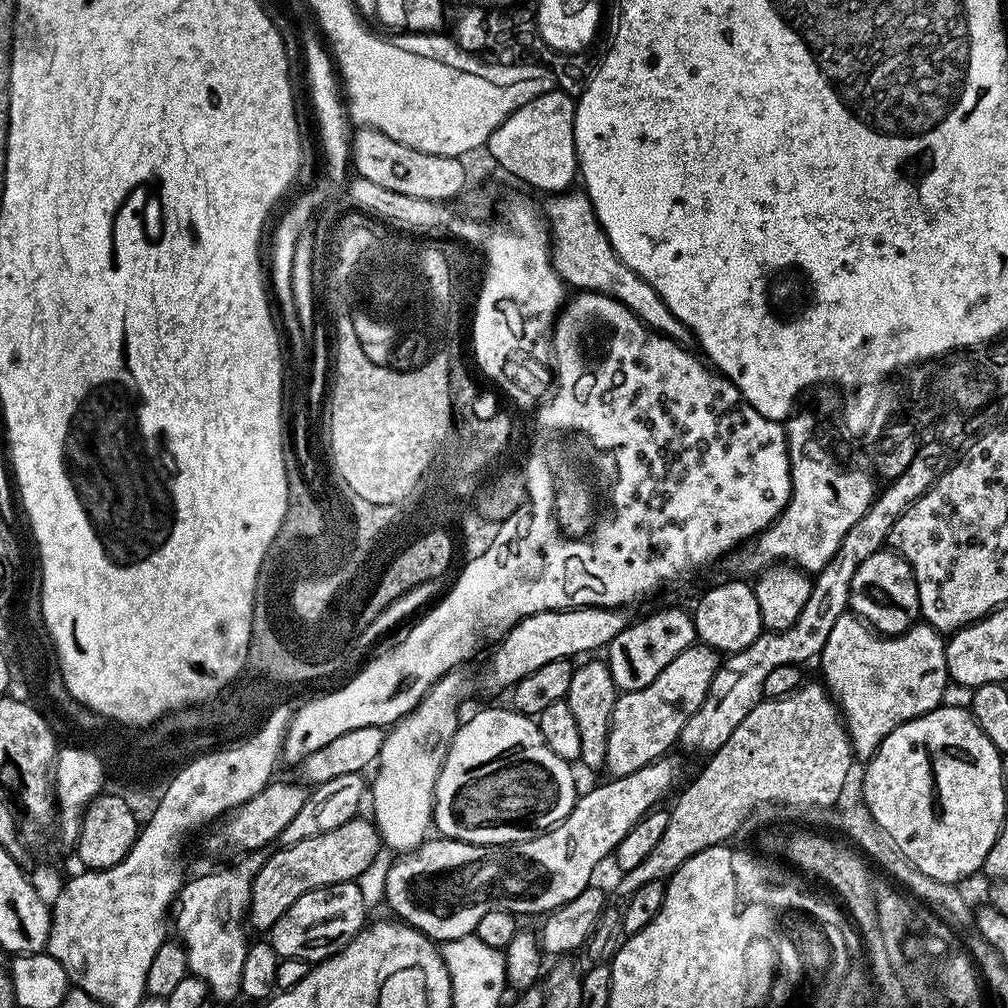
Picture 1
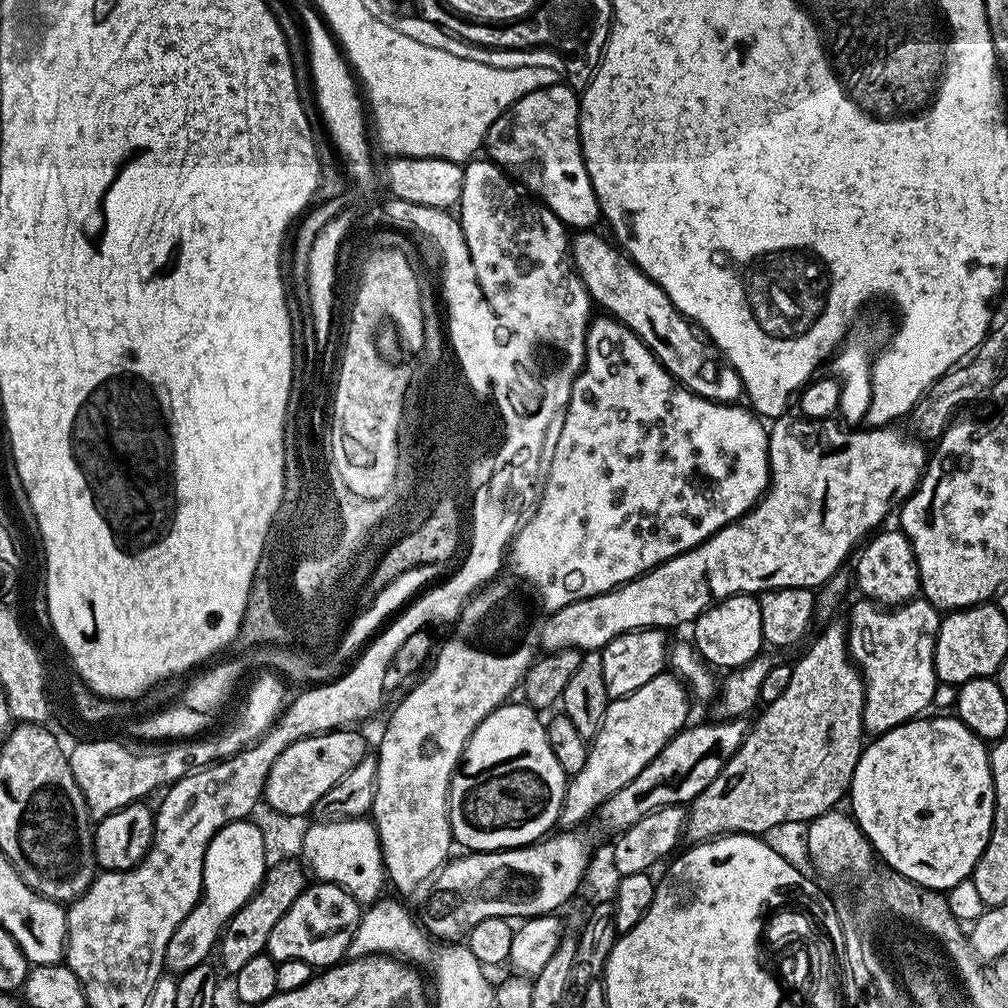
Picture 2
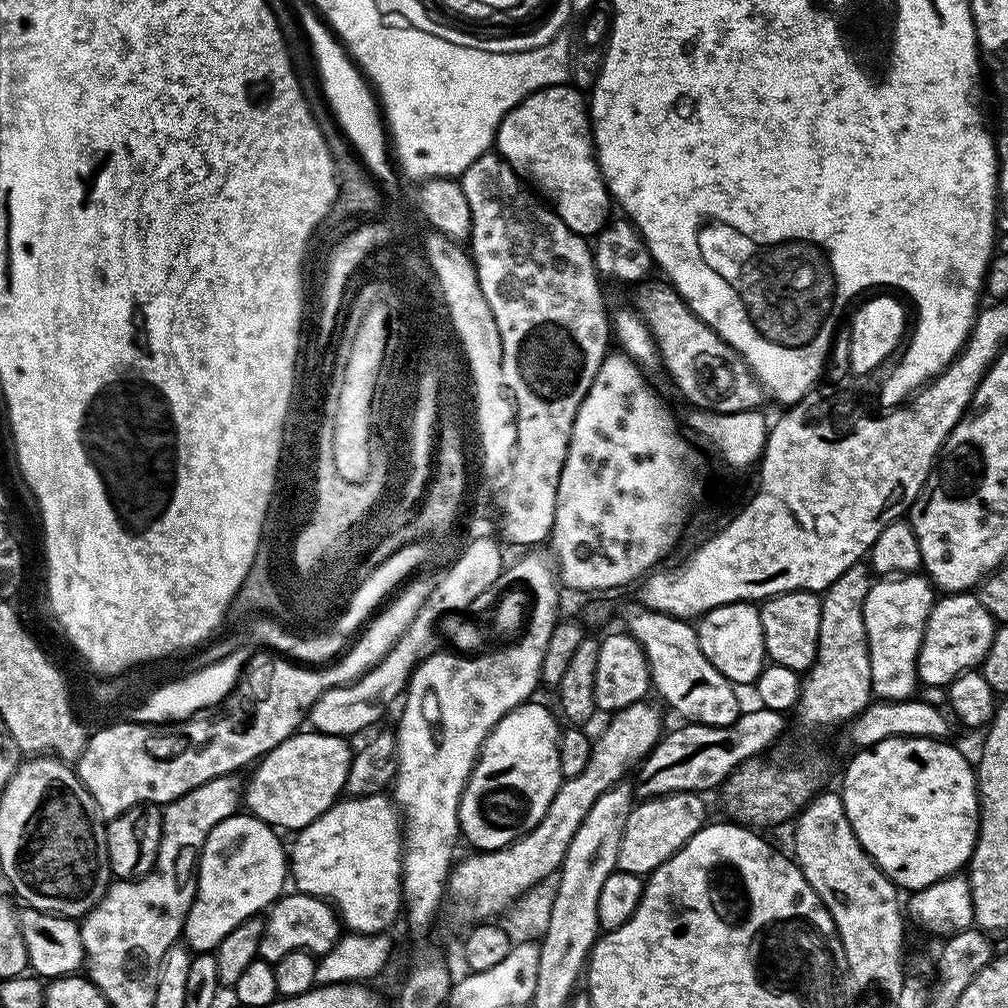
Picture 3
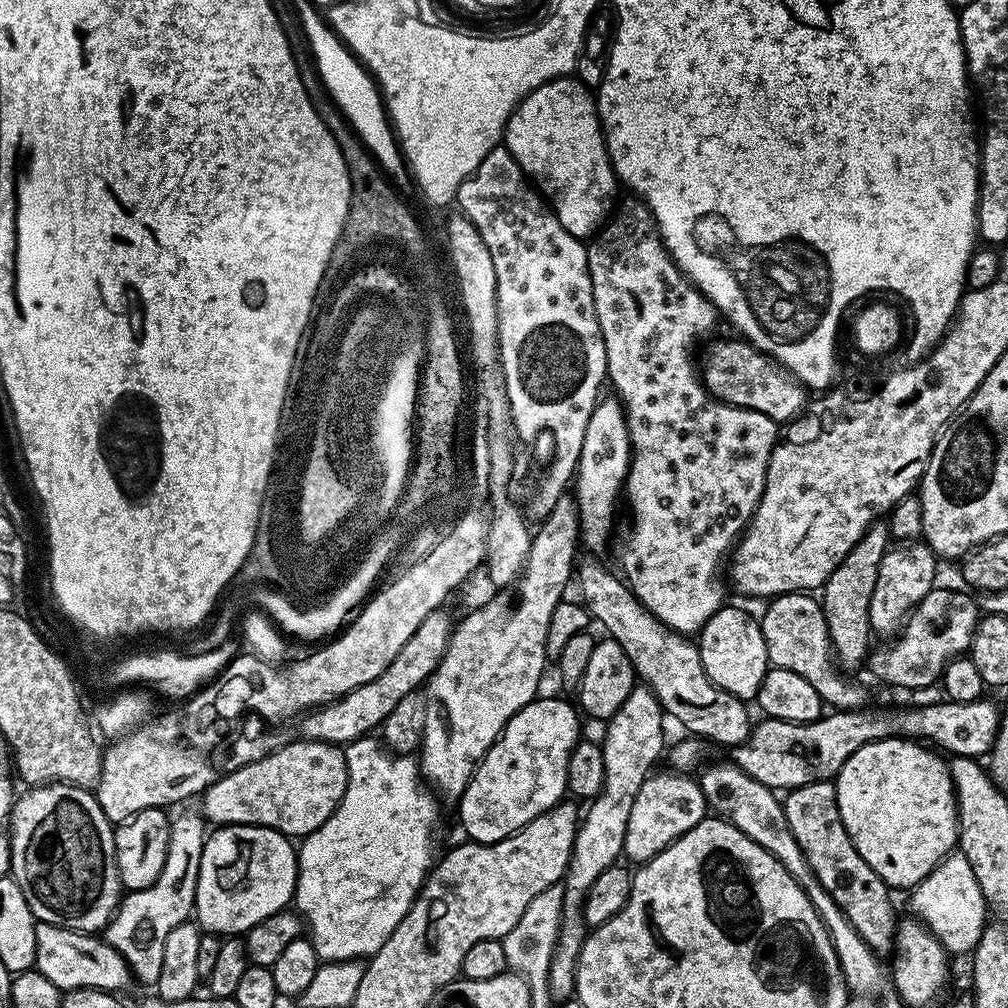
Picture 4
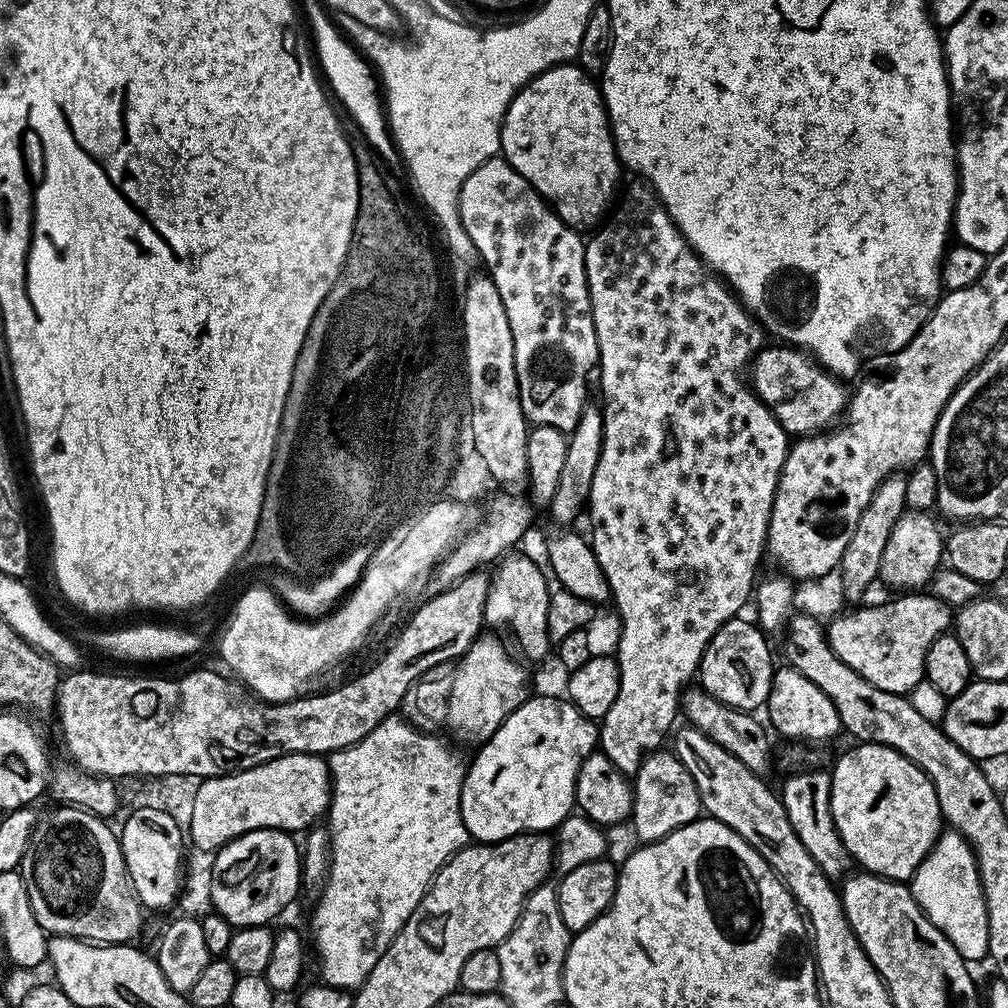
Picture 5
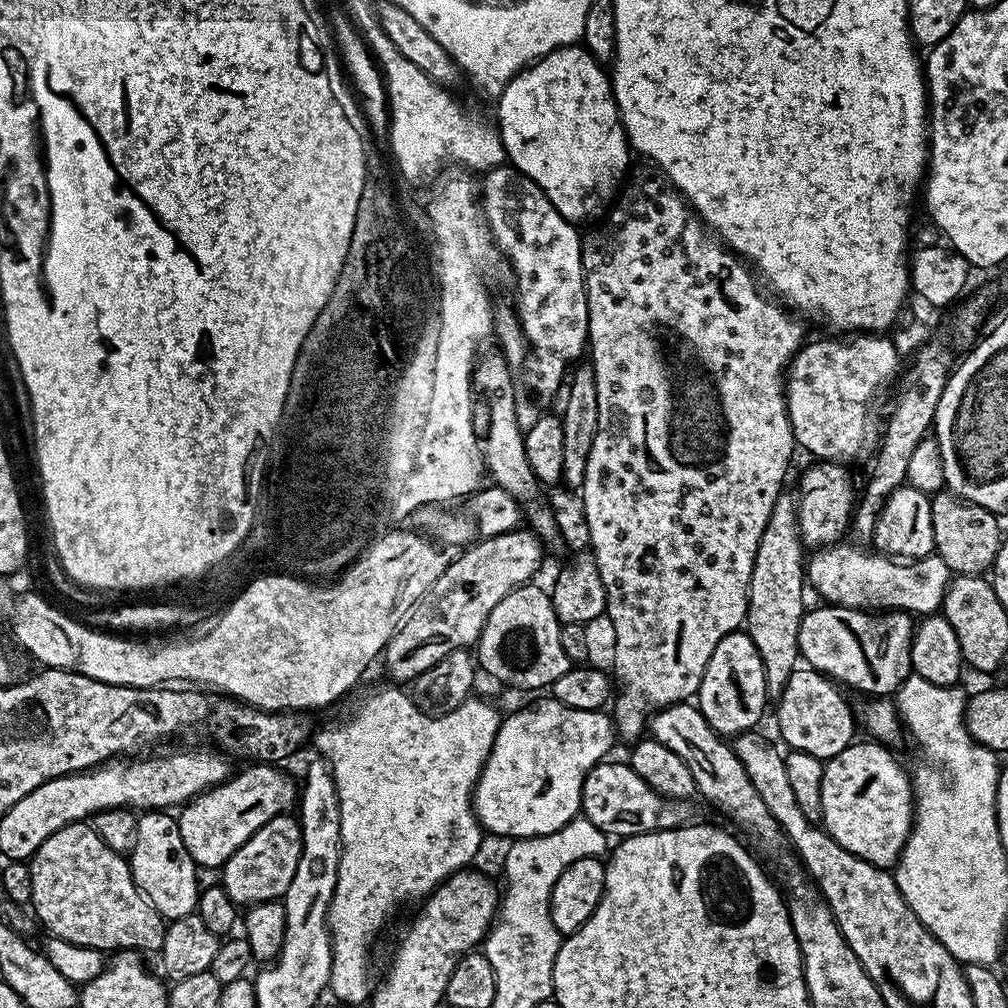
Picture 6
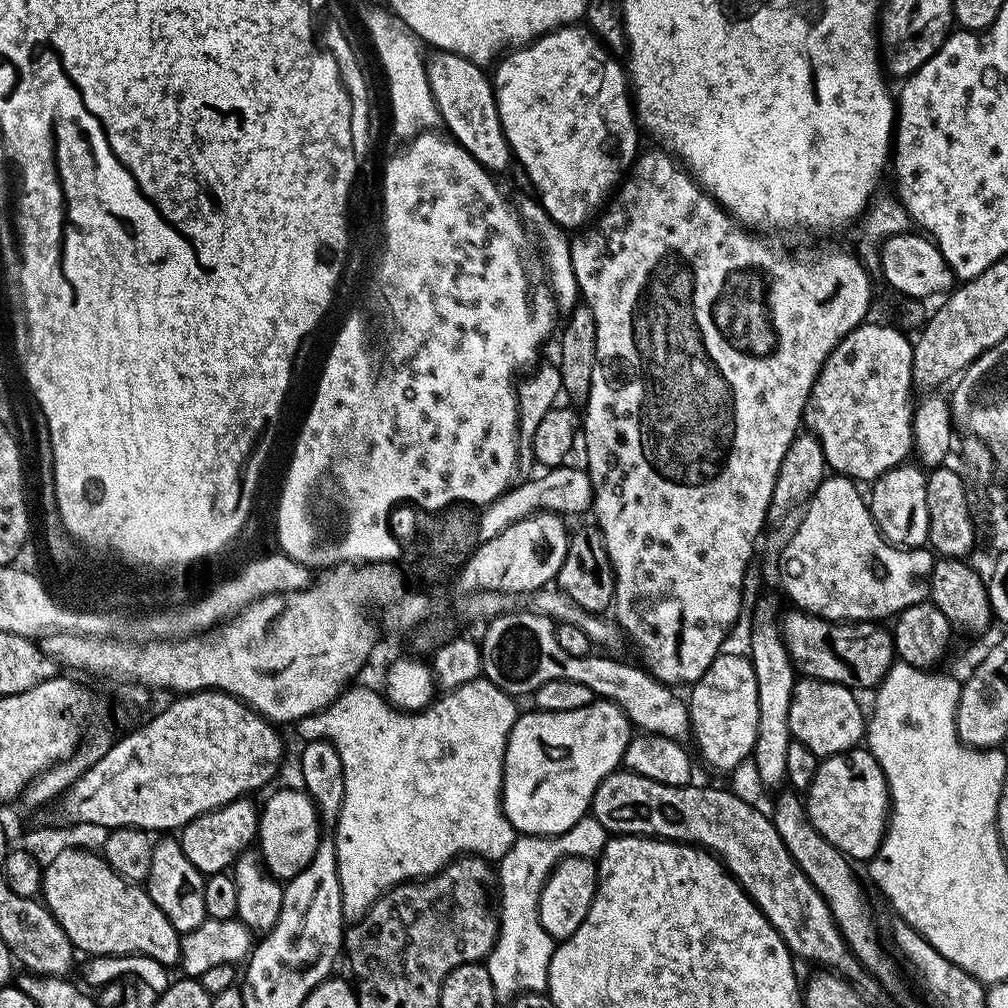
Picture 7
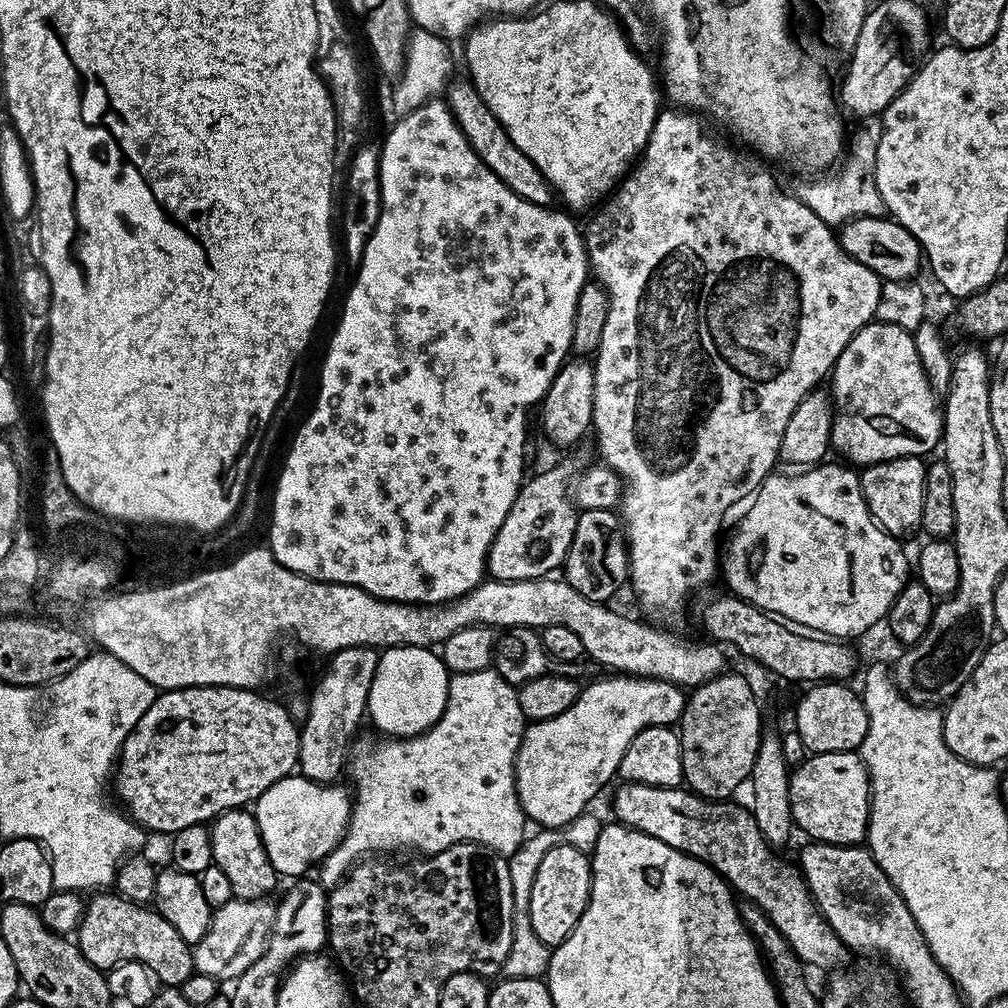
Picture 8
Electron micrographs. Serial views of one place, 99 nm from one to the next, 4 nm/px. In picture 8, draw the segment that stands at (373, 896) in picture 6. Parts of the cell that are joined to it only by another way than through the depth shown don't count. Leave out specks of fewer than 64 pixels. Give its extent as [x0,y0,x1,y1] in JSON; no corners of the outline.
[319,666,526,890]

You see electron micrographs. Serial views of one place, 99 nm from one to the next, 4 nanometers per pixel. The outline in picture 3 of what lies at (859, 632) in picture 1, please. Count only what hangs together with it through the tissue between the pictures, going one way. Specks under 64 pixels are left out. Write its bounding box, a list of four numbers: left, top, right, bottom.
[862,574,938,700]

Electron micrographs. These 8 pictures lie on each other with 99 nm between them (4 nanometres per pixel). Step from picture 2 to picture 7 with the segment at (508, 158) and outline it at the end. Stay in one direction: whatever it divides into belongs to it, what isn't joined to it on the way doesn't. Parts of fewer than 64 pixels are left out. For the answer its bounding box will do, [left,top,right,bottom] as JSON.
[490,22,638,230]

